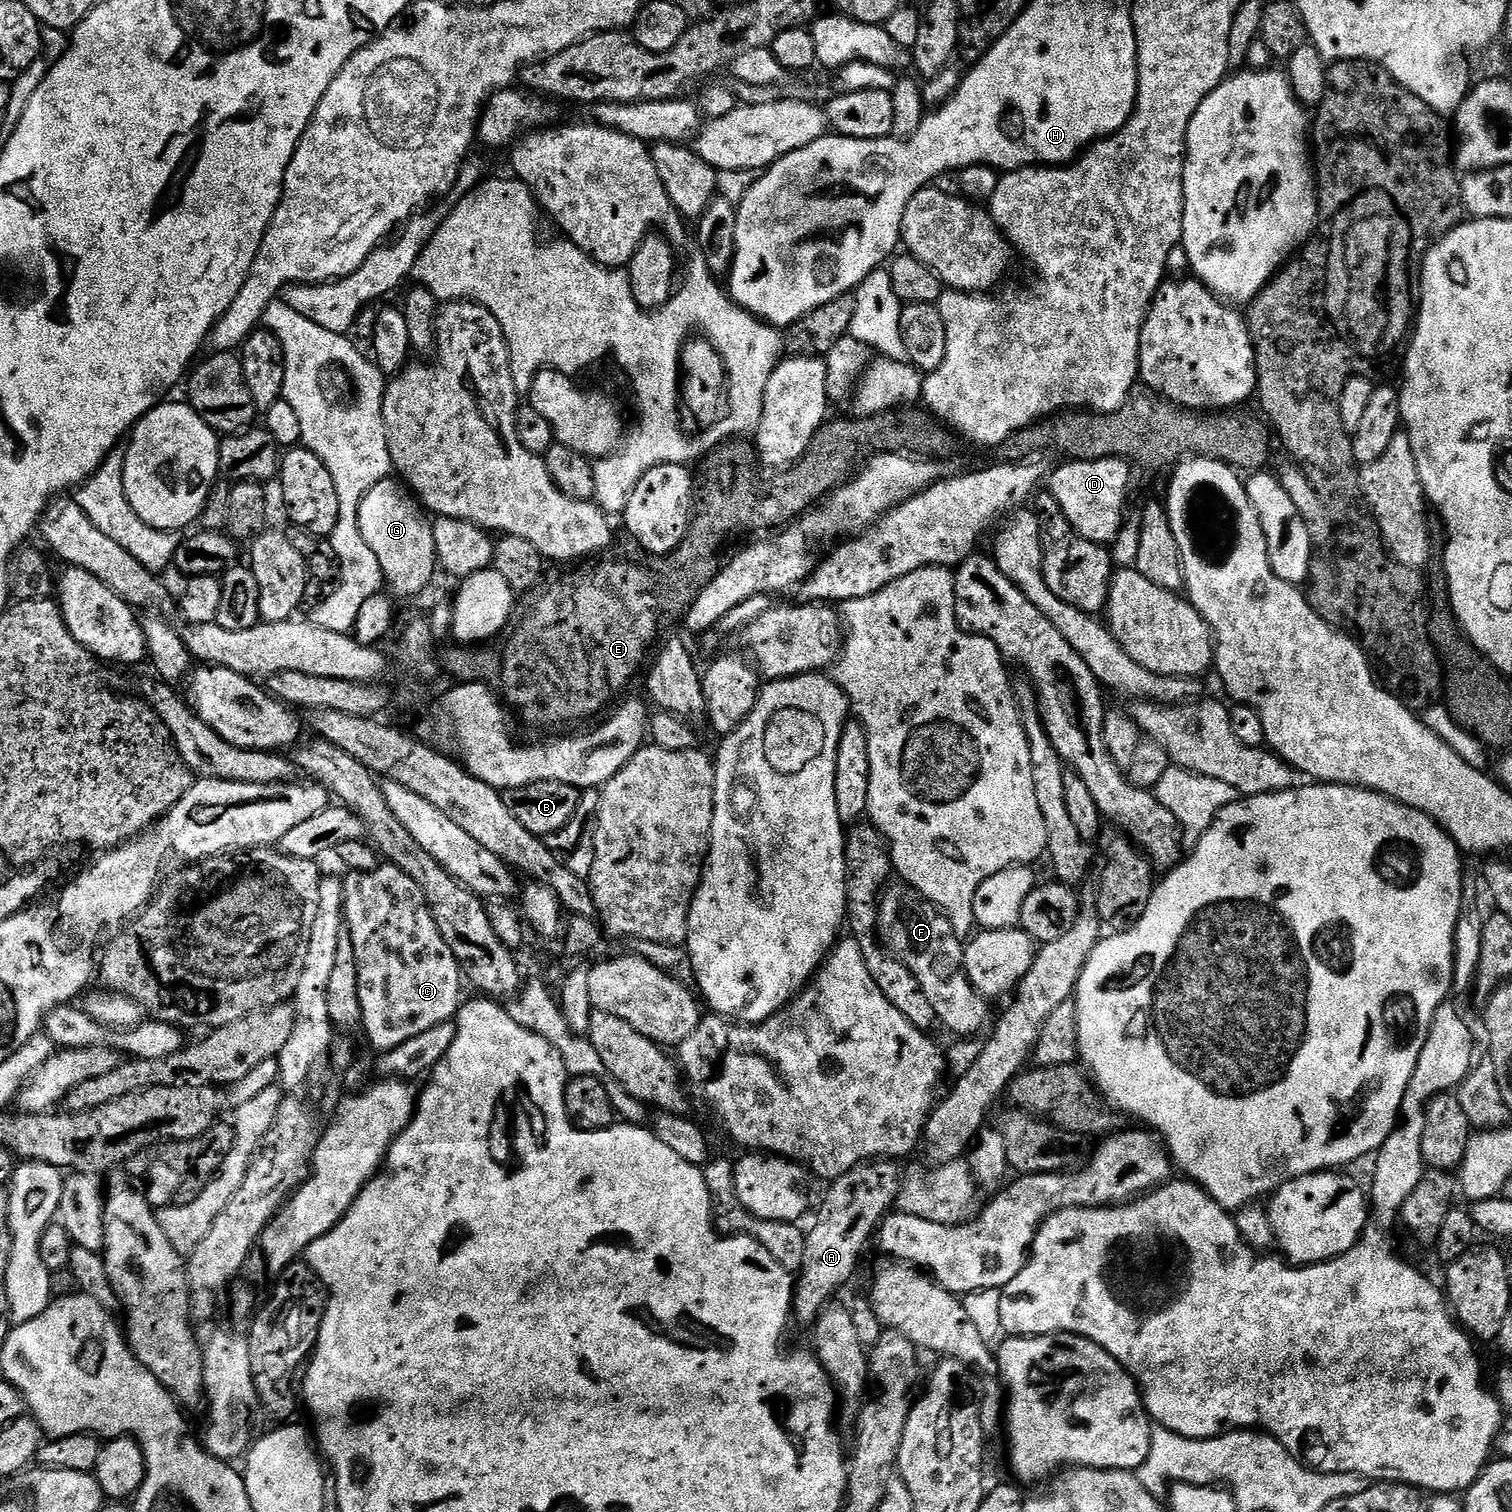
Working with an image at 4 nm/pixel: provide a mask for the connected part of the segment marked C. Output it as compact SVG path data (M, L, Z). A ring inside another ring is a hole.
M387 862L369 872L348 872L344 881L344 923L358 962L358 1002L362 1006L360 1023L376 1052L400 1046L409 1038L453 1019L462 1003L462 973L458 958L446 946L428 909L418 882Z

